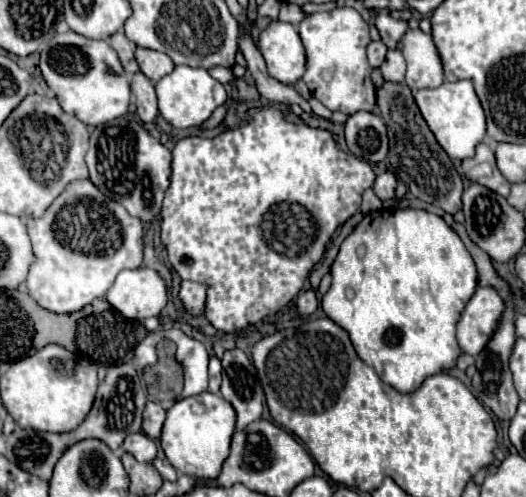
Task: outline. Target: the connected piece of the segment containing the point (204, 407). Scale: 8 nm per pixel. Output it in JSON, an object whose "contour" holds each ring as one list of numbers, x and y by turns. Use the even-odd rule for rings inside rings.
{"contour":[[204,391,200,395,180,399,168,409,160,443,166,459,176,467,176,471,192,475,196,479,216,479,218,473,222,471,222,463,230,453,234,429,236,429,234,407,224,397]]}

